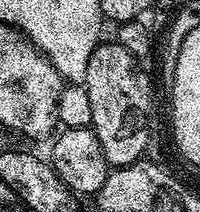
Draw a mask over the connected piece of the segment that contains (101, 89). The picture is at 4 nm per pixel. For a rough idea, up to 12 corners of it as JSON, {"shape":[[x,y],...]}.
{"shape":[[99,43],[84,81],[114,168],[150,144],[150,80],[124,46]]}

